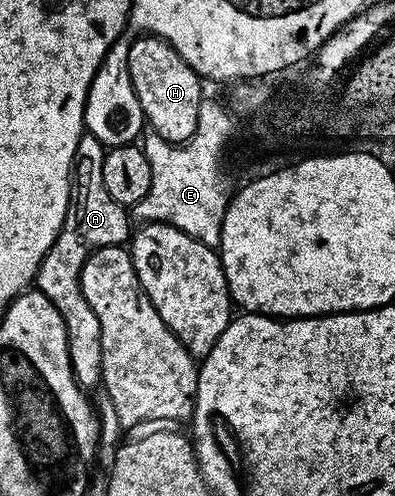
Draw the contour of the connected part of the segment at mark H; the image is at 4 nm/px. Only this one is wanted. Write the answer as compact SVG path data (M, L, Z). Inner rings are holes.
M152 34L138 37L130 46L127 68L142 107L144 123L151 129L152 135L172 144L183 144L189 140L199 122L202 77L169 45L169 41Z

